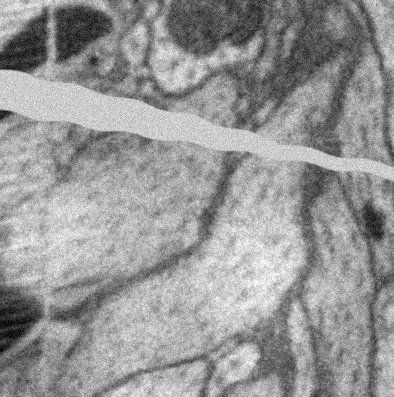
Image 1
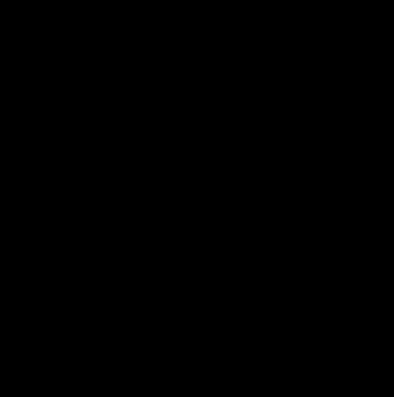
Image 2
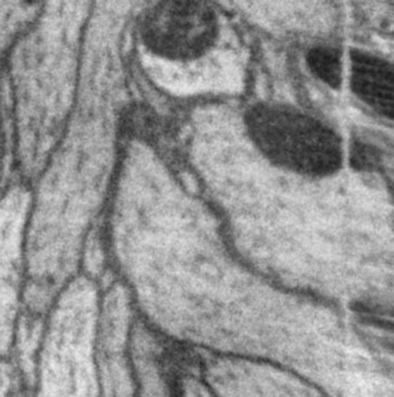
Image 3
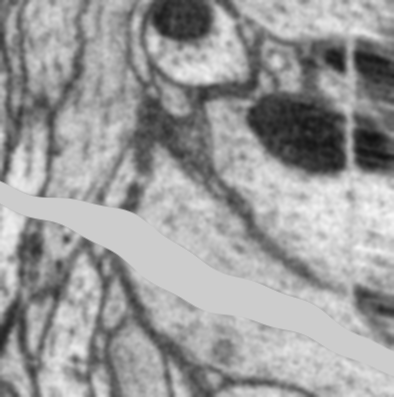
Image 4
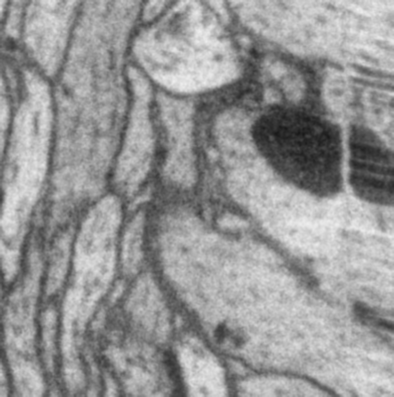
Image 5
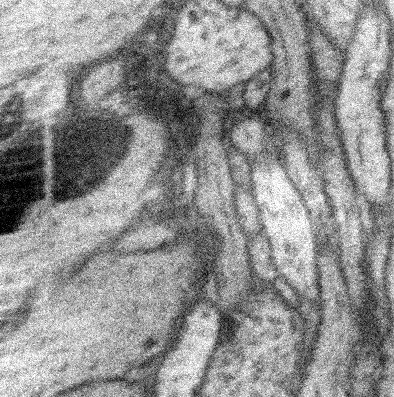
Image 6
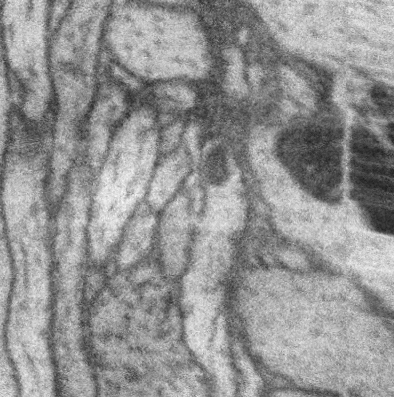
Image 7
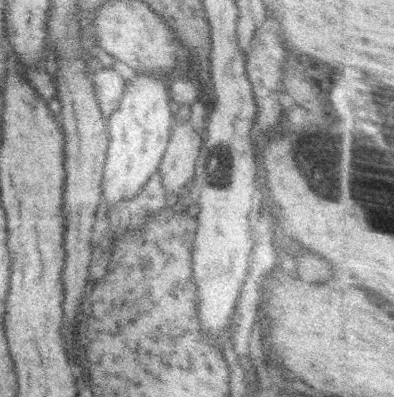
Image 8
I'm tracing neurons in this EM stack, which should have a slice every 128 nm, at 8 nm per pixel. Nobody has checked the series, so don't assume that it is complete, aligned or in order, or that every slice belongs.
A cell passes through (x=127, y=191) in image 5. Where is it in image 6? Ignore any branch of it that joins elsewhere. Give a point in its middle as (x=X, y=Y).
(x=249, y=138)

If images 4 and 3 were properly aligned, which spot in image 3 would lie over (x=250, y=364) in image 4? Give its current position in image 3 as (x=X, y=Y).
(x=256, y=347)

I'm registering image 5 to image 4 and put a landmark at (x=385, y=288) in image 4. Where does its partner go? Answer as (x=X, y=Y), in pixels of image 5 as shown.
(x=380, y=303)

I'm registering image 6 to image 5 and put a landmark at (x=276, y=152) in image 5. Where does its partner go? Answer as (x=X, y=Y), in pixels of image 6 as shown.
(x=117, y=152)

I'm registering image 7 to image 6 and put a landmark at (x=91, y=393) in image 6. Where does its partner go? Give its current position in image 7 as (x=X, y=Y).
(x=302, y=393)

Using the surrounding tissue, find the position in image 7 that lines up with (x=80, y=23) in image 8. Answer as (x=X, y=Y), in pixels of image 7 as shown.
(x=80, y=23)

